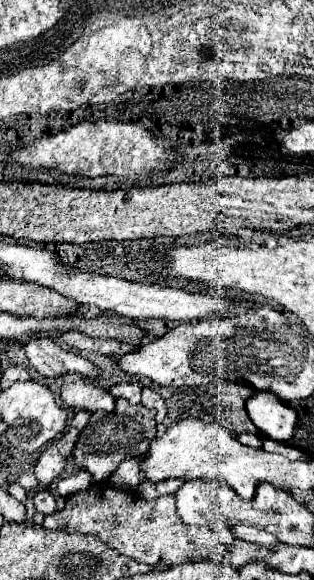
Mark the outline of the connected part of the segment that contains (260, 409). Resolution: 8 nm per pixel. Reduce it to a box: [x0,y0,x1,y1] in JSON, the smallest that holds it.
[245,392,297,442]

